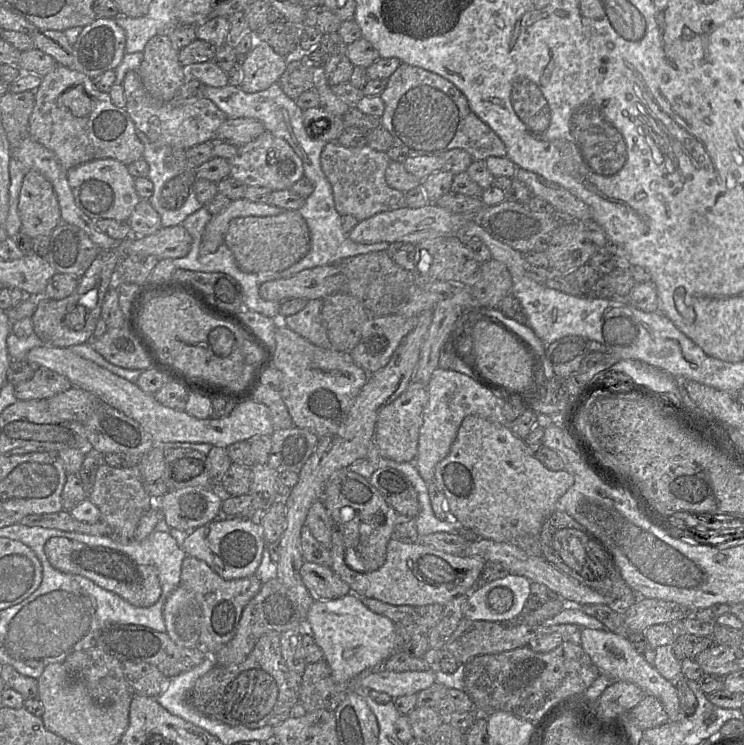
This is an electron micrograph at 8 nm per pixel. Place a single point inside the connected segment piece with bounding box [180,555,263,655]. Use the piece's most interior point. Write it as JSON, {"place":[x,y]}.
{"place":[222,601]}

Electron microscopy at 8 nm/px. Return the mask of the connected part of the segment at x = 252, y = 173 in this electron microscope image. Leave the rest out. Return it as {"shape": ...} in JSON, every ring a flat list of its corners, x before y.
{"shape":[[265,131,253,141,242,145,229,159,230,176,247,186,266,187,273,191,289,189,304,176,303,163,292,147,283,139]]}

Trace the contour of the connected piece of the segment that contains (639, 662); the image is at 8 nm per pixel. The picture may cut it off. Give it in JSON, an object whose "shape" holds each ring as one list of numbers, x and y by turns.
{"shape":[[582,628,580,645,597,666,599,674,607,676,612,681,628,681,637,684,646,695,652,695,662,703,669,721,681,719,682,711,674,683,664,678,654,665,649,664,644,655,634,648,627,636,618,635,609,630]]}

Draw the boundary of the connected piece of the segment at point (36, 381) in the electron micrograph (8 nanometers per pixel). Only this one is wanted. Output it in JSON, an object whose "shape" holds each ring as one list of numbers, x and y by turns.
{"shape":[[35,367,32,377,14,386,18,400,49,399,72,388,71,382,50,369]]}

